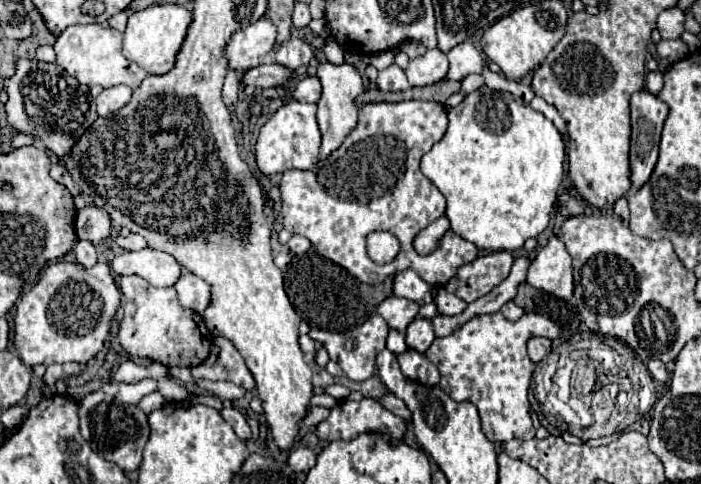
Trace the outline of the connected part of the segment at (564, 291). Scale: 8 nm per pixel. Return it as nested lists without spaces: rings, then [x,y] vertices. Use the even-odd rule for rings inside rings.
[[[552,237],[548,245],[538,251],[526,271],[526,283],[564,301],[572,299],[572,259],[562,247],[560,237]]]

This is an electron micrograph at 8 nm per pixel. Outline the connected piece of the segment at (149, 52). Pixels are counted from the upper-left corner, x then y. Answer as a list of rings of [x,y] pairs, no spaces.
[[[150,5],[144,11],[132,13],[124,31],[124,55],[138,63],[152,75],[164,75],[174,69],[176,55],[180,53],[188,27],[192,23],[192,11],[184,5]]]

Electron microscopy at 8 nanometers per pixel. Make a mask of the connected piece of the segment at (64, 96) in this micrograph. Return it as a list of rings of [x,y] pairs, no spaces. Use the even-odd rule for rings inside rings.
[[[20,59],[16,67],[16,75],[6,79],[8,87],[8,103],[6,103],[6,119],[8,123],[20,131],[34,135],[34,139],[42,141],[46,149],[54,155],[66,159],[84,131],[96,121],[96,105],[88,93],[86,85],[80,85],[74,77],[66,75],[62,67],[56,63],[38,63],[36,59]]]

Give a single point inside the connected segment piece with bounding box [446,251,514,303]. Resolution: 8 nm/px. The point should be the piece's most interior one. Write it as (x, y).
(477, 279)

